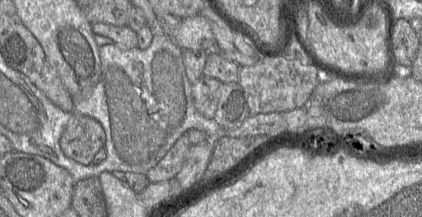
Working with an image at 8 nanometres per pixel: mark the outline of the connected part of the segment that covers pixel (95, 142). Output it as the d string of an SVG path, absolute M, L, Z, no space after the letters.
M74 113L61 134L59 145L65 156L90 165L97 152L105 147L106 135L95 119Z

